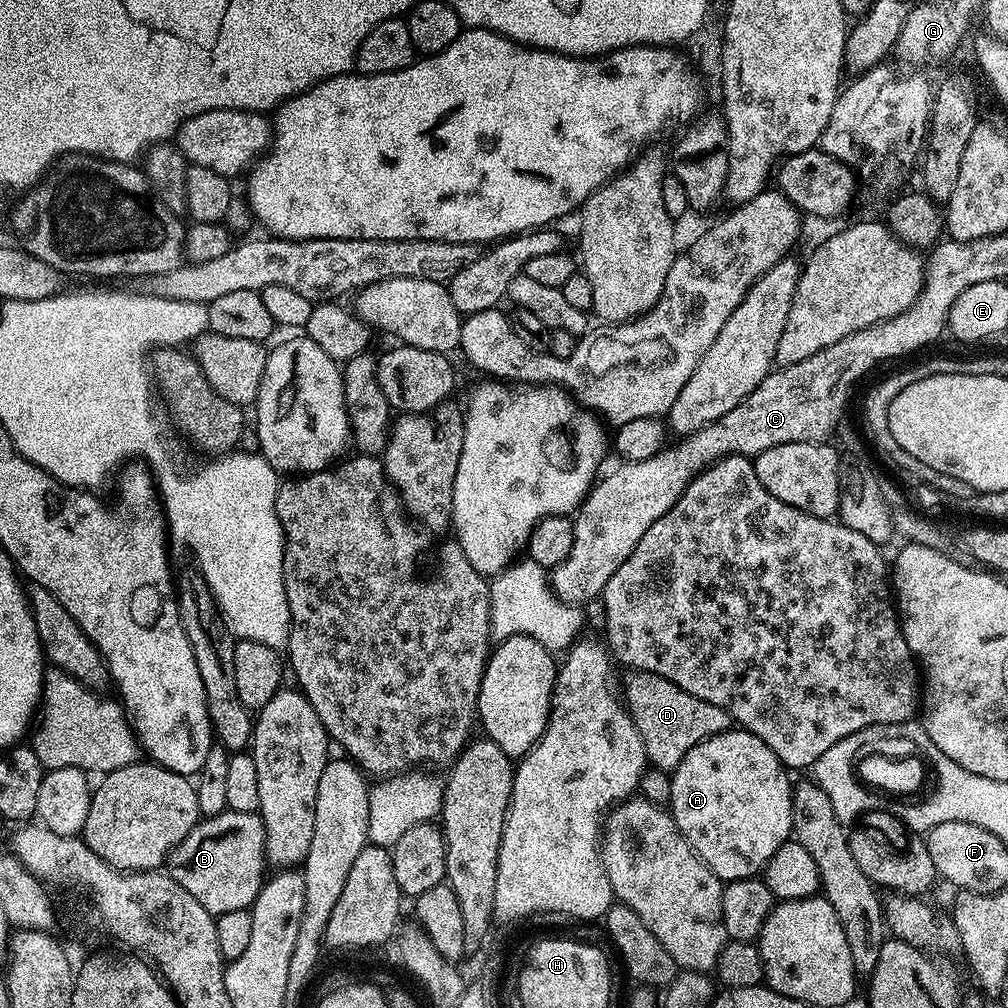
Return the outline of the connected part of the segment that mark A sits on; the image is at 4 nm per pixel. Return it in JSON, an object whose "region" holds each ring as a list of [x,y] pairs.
{"region":[[[743,730],[719,732],[710,738],[706,738],[702,742],[698,742],[698,746],[694,746],[694,748],[682,758],[682,762],[676,767],[675,772],[671,773],[671,818],[678,826],[678,830],[686,838],[689,846],[696,851],[697,858],[701,860],[721,882],[750,880],[759,877],[764,869],[768,867],[770,858],[774,858],[774,850],[778,850],[778,846],[785,844],[792,836],[792,789],[794,784],[793,781],[788,781],[788,776],[790,776],[789,769],[785,768],[783,762],[776,757],[774,750],[770,750],[770,746],[766,746],[766,742],[762,742],[762,738],[758,738],[752,732]]]}

